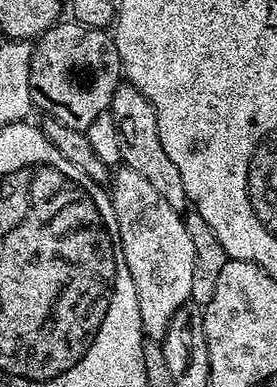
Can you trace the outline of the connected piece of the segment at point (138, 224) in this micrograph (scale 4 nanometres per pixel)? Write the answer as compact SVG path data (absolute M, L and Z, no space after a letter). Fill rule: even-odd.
M122 166L113 173L110 195L118 218L123 257L138 294L139 316L147 339L163 341L174 314L191 301L194 280L194 242L187 233L183 215L170 206L148 178Z

